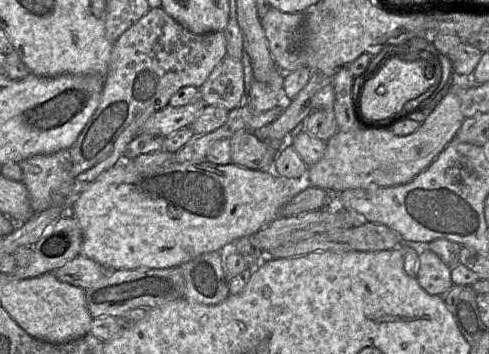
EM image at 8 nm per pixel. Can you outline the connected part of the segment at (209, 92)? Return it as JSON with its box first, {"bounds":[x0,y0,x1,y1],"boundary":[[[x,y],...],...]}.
{"bounds":[199,57,246,111],"boundary":[[[224,57],[199,88],[199,98],[206,106],[223,107],[228,111],[244,102],[246,93],[242,60]]]}

